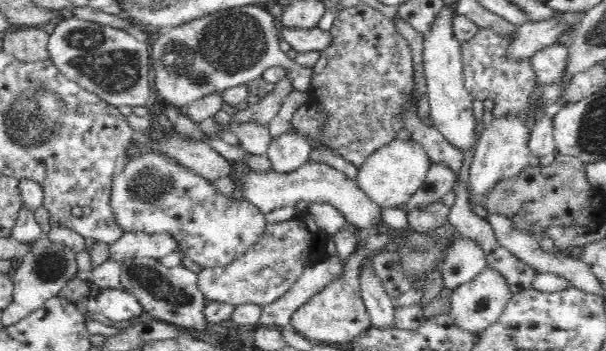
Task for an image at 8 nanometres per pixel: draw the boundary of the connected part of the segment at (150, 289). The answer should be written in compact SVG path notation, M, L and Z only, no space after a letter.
M127 258L122 261L120 283L124 289L133 294L149 316L170 324L178 325L185 331L197 329L206 333L209 324L204 316L205 296L198 288L198 274L185 268L185 266L167 267L155 258Z

